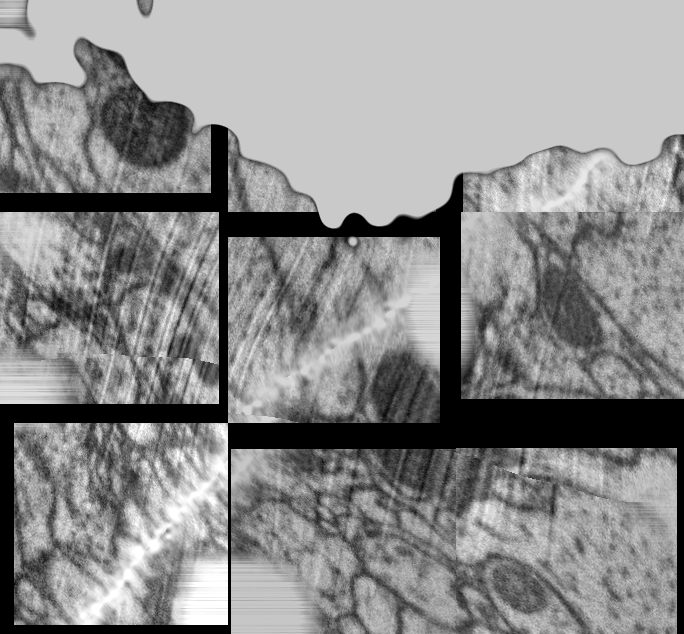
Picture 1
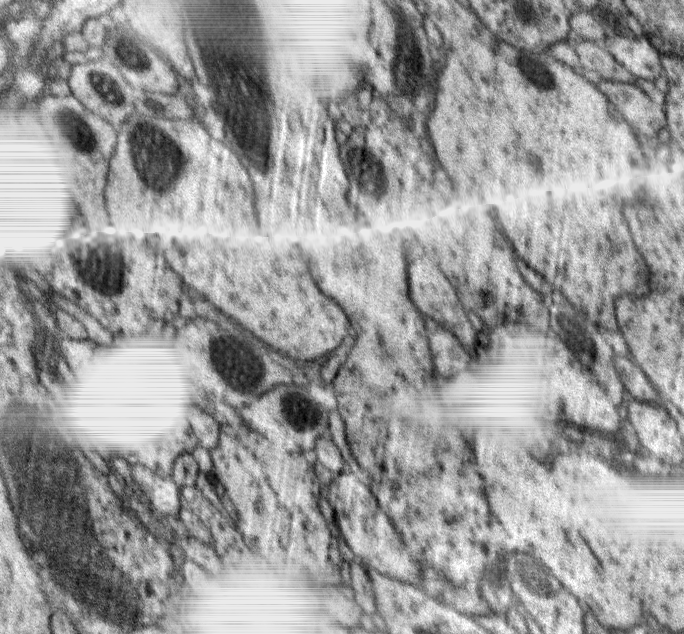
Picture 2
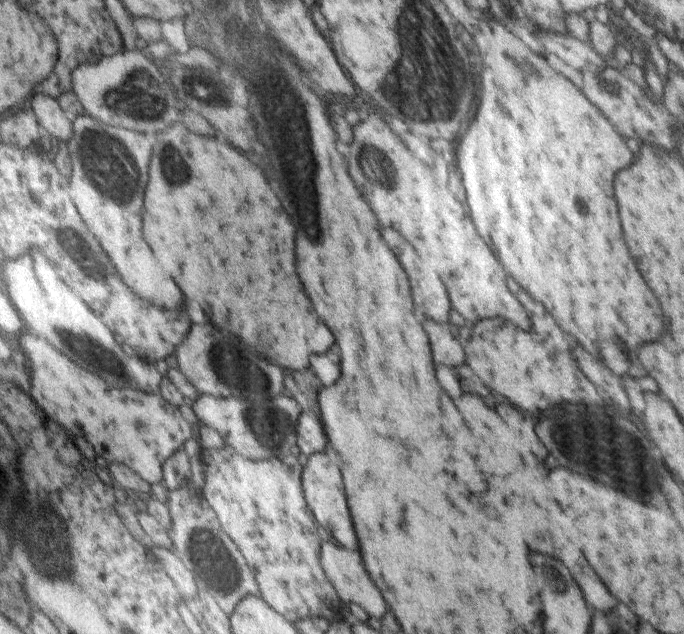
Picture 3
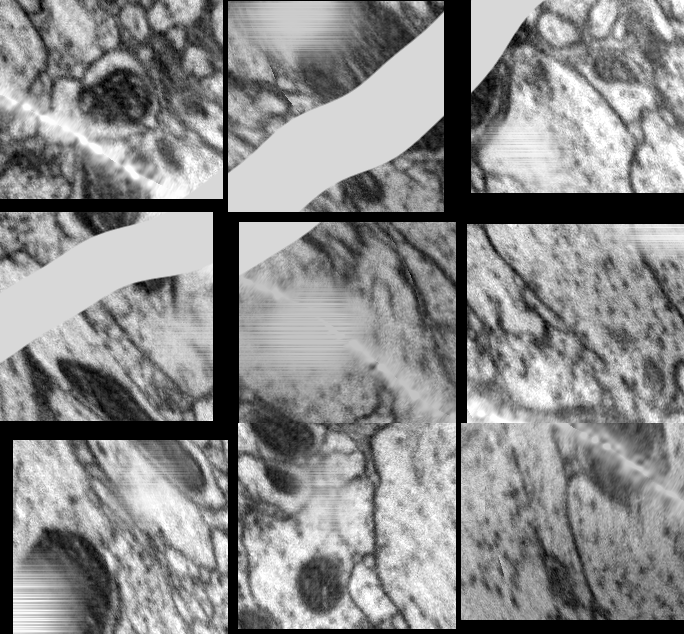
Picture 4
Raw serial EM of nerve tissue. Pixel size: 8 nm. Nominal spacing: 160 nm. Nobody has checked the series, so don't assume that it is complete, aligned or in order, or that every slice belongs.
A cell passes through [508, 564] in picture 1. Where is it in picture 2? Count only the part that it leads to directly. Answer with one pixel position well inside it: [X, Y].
[558, 613]

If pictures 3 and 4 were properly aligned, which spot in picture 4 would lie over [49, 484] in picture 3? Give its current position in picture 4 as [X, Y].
[111, 554]

